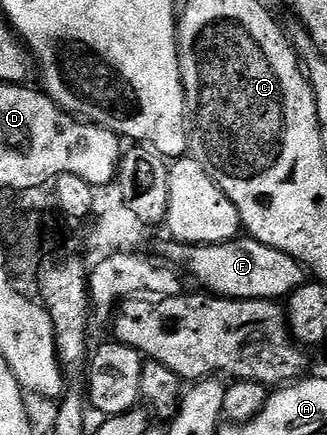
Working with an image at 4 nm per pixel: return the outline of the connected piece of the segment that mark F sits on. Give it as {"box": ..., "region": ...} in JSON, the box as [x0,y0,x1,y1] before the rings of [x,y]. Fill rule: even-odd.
{"box":[162,235,306,302],"region":[[[247,235],[234,241],[223,241],[221,245],[168,243],[162,257],[177,267],[183,267],[186,273],[188,268],[187,276],[192,276],[200,284],[197,286],[203,287],[209,294],[233,297],[236,301],[258,299],[279,302],[289,297],[306,281],[304,266],[290,255],[286,255],[286,251],[278,251]]]}

